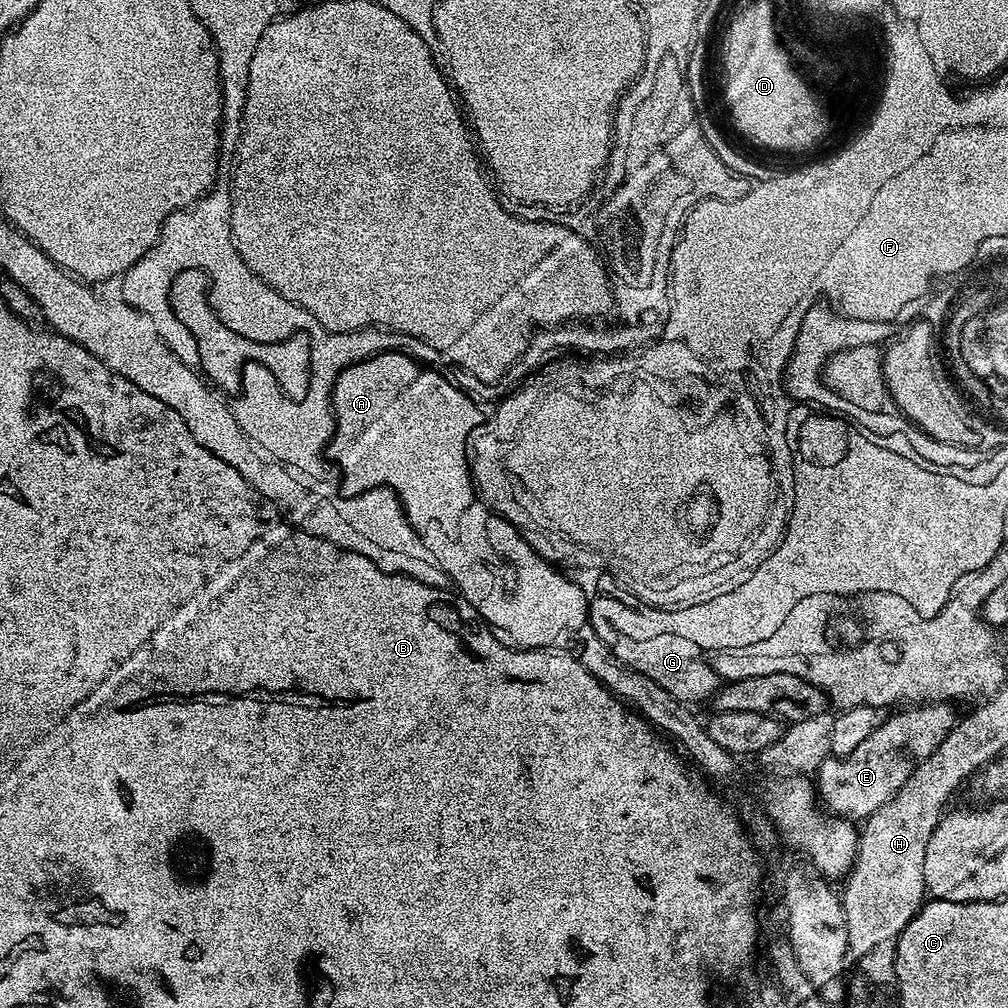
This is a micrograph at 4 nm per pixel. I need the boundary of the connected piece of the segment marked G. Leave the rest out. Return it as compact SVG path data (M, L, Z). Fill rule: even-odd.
M658 634L654 638L641 640L616 636L610 647L618 659L624 660L626 666L650 678L686 705L697 706L703 700L704 703L711 701L716 691L722 687L719 674L703 660L705 657L702 650L694 642L690 642L690 638L682 638L678 634Z

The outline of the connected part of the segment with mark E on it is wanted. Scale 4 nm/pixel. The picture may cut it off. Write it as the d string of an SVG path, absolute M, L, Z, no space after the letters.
M937 702L908 706L903 710L893 711L891 713L893 716L884 718L864 742L854 747L852 753L845 756L829 756L821 762L814 776L814 787L818 793L819 803L833 816L842 816L845 820L853 822L867 820L870 814L874 814L874 810L878 810L878 806L890 802L890 798L898 794L902 782L906 782L906 778L910 778L910 774L914 774L914 770L922 762L926 762L926 758L930 758L930 754L934 754L938 746L942 746L942 738L950 734L958 719L958 712L952 708L955 707L951 703Z

